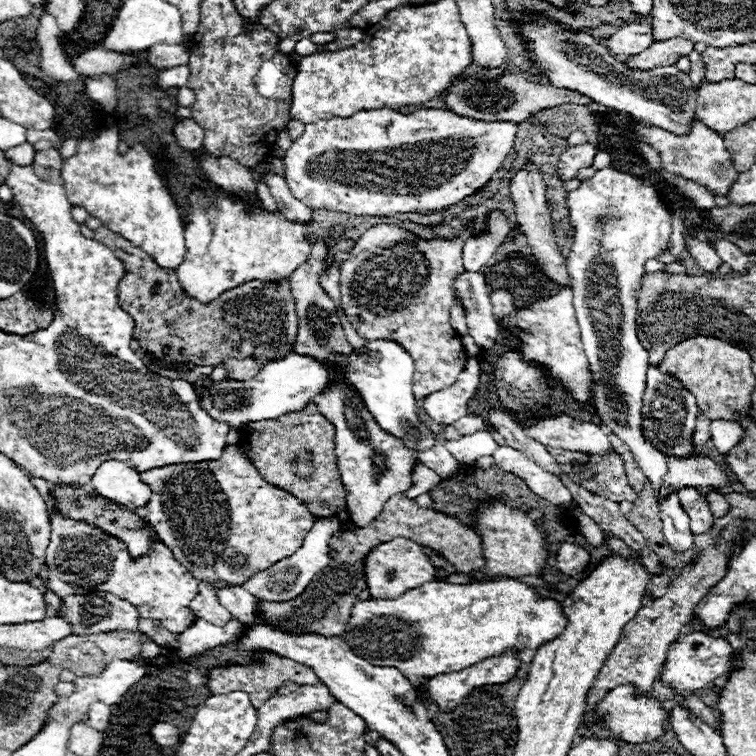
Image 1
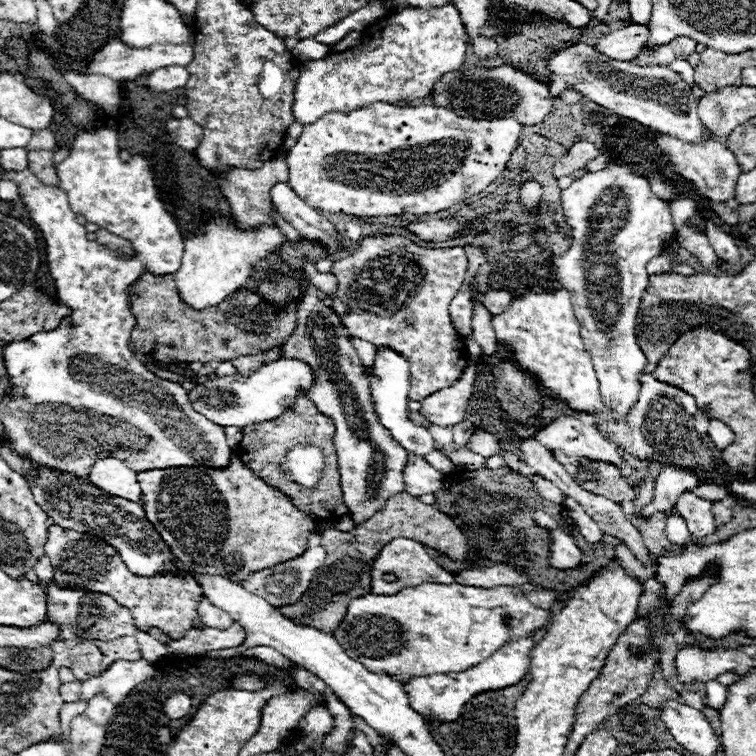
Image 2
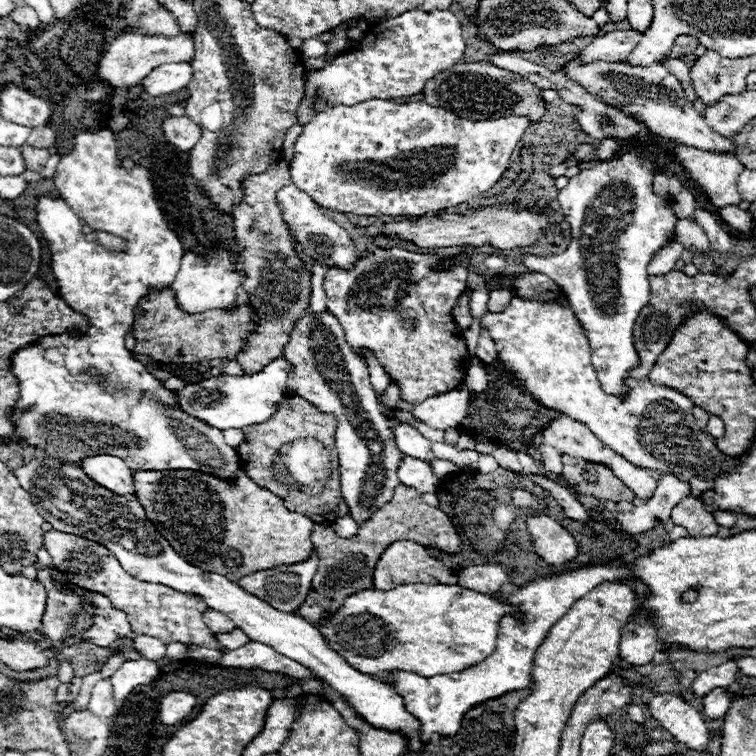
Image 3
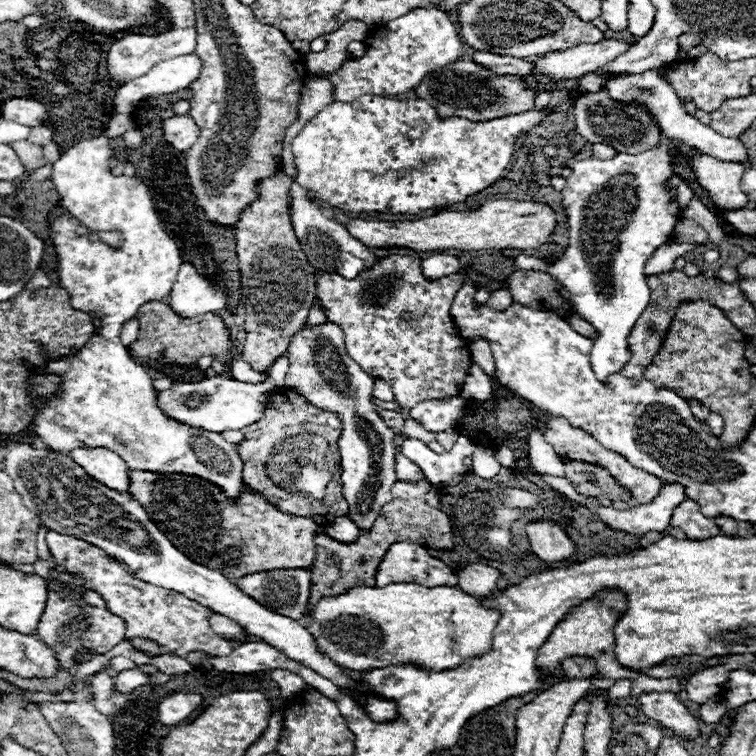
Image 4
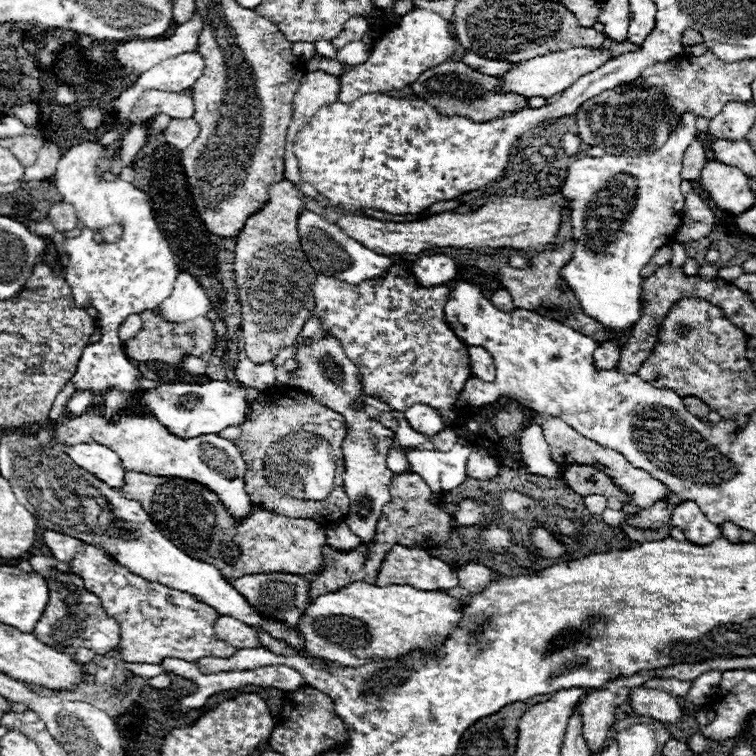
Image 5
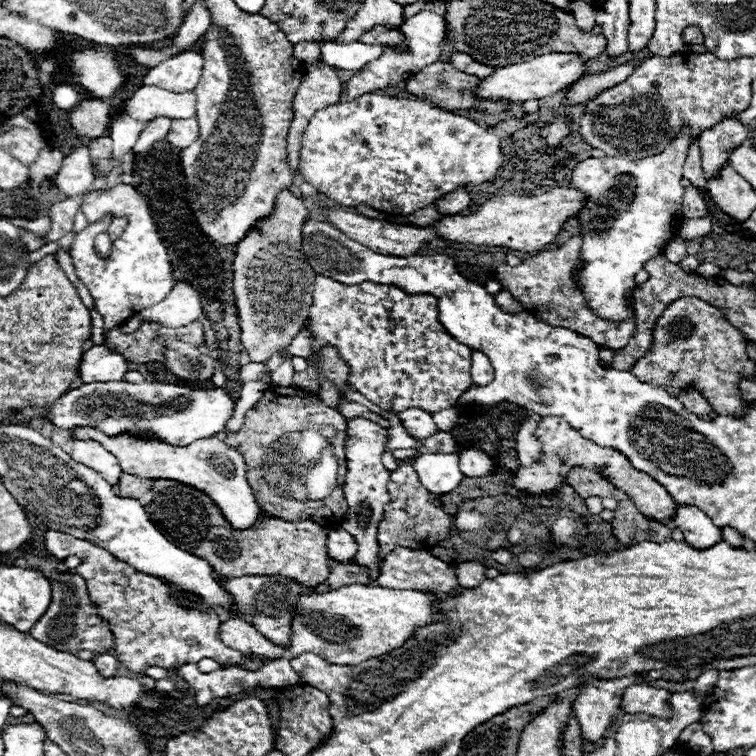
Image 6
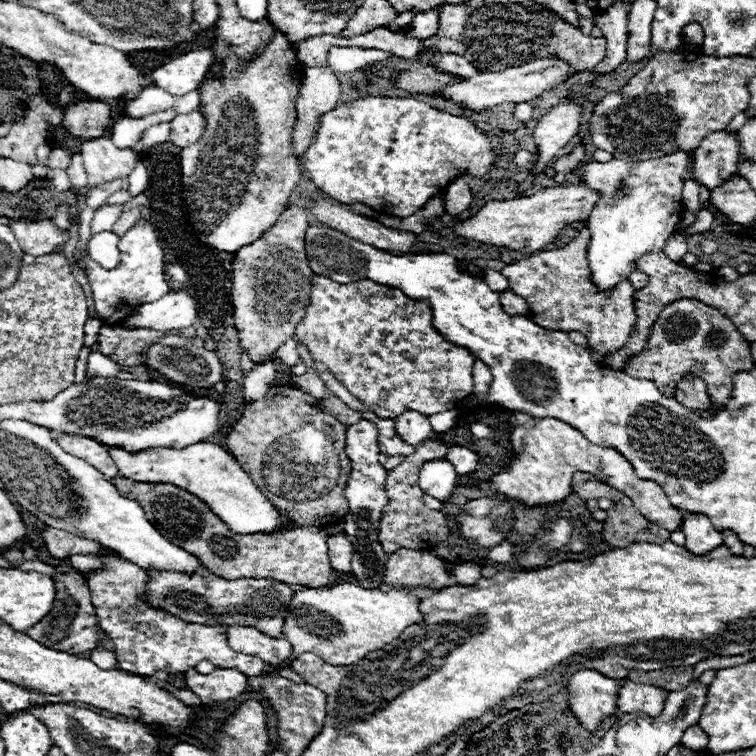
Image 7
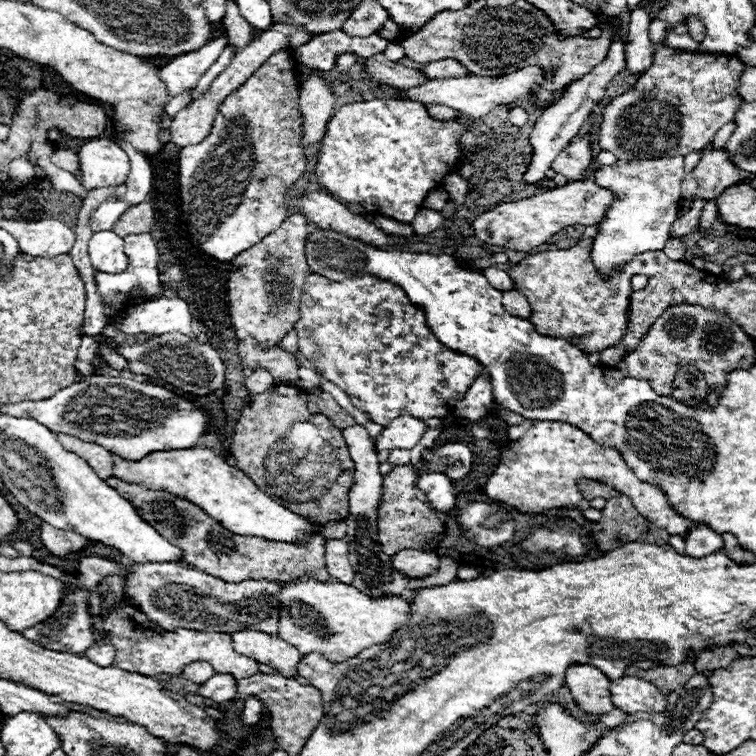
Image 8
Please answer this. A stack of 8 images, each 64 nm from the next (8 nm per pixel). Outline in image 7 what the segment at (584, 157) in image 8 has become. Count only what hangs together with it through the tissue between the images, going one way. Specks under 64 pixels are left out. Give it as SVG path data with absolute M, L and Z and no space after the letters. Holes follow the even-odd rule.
M578 144L578 146L574 146L574 150L572 150L570 154L558 158L558 160L552 164L552 168L554 168L556 172L568 174L568 172L574 172L574 170L580 166L582 158L584 158L584 148Z

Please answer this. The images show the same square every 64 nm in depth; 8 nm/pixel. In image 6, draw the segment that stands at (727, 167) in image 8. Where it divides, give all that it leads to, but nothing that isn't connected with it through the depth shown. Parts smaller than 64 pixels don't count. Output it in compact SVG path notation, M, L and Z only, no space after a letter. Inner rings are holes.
M738 114L722 118L710 130L700 134L700 152L702 152L702 170L704 178L712 176L720 166L728 164L728 152L736 148L736 144L744 144L748 140L750 124L742 124Z

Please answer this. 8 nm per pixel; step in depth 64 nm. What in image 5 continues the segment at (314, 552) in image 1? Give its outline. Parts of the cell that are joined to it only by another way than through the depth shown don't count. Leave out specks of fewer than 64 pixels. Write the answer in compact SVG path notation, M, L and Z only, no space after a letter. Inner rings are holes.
M272 572L272 574L246 574L242 578L230 580L232 586L248 598L250 604L256 604L258 612L264 612L266 616L272 616L276 620L284 620L292 626L296 626L310 602L310 582L304 576L298 574L286 574L286 572Z

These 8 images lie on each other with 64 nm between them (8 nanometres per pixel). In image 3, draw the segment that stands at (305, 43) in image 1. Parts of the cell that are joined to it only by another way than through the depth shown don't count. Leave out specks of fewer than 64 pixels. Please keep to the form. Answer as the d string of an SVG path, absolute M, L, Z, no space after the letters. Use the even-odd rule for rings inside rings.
M310 38L310 40L302 42L302 46L298 46L296 50L300 52L300 56L302 56L302 58L318 58L318 56L322 56L322 54L324 54L326 44L324 44L324 42L320 42L318 38Z

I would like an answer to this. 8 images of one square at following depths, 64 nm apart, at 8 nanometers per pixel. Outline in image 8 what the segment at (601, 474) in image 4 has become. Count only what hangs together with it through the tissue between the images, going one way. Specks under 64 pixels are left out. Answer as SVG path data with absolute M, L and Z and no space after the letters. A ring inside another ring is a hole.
M580 478L578 480L578 490L580 490L584 500L594 500L594 498L606 498L608 500L608 498L620 496L618 490L606 486L606 484L598 482L598 480L590 480L590 478Z

